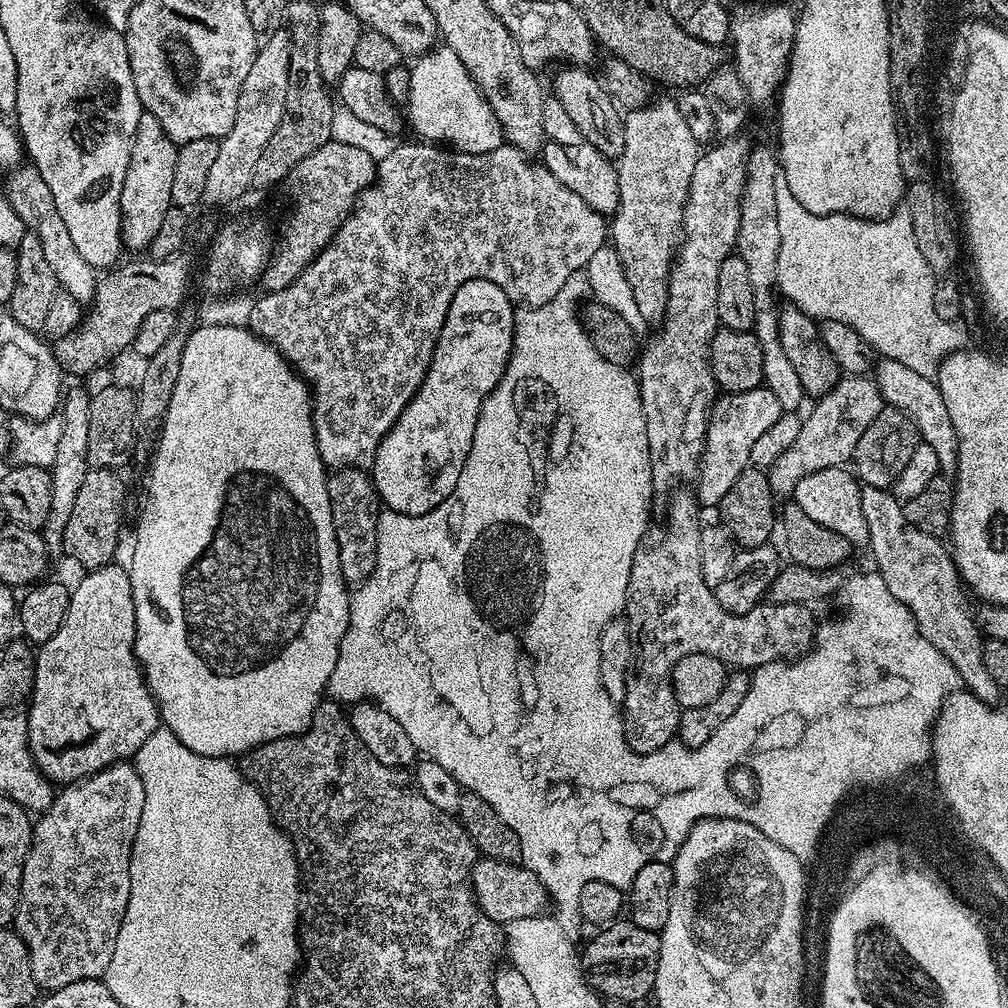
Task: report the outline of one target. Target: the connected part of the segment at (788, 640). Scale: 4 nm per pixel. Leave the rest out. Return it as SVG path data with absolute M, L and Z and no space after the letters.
M677 490L667 497L668 517L664 520L664 528L653 527L644 533L630 566L623 615L628 622L628 644L632 653L628 656L622 705L622 740L638 754L650 754L669 744L677 735L682 709L672 689L672 671L686 654L710 654L727 662L733 669L755 670L763 664L791 662L803 656L816 639L818 620L812 617L813 609L806 604L761 602L741 616L722 610L714 589L706 586L706 578L702 578L702 519L699 516L702 505L695 493L684 491Z

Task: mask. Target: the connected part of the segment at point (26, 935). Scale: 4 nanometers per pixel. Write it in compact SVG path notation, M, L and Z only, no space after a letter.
M119 762L61 787L53 795L52 804L33 823L14 931L26 942L37 989L55 990L70 986L70 982L99 980L110 966L126 902L130 902L130 862L134 838L142 822L142 806L146 806L142 778L131 763Z

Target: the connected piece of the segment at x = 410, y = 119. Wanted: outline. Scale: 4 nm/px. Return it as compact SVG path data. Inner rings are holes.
M446 46L433 47L410 68L410 90L406 101L406 120L424 142L451 146L457 152L486 154L505 143L504 131L484 95L476 89L466 66Z

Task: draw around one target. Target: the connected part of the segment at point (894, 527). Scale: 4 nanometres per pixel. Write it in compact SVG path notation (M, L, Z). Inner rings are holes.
M861 483L860 493L862 494L862 514L866 517L868 530L867 547L872 548L872 556L876 559L874 568L879 572L882 582L886 582L890 594L894 594L894 598L898 598L898 602L902 602L902 606L910 610L910 614L916 620L916 625L930 633L933 646L952 663L959 683L966 691L974 694L982 702L995 705L1001 699L1002 689L996 685L994 678L990 678L990 673L986 670L986 662L982 662L985 637L982 635L982 628L977 617L973 613L971 616L967 606L964 605L964 596L960 590L962 581L959 572L956 571L953 553L949 551L941 537L922 534L922 530L910 526L910 522L906 522L903 503L897 500L889 489Z

